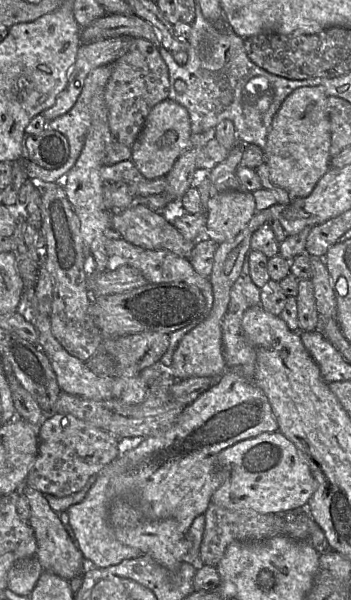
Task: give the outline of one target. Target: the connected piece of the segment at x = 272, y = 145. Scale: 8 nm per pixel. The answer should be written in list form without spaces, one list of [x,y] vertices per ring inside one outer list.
[[[322,86],[295,89],[275,114],[267,136],[265,163],[273,184],[284,189],[291,200],[311,194],[330,168],[330,121],[327,95]]]

